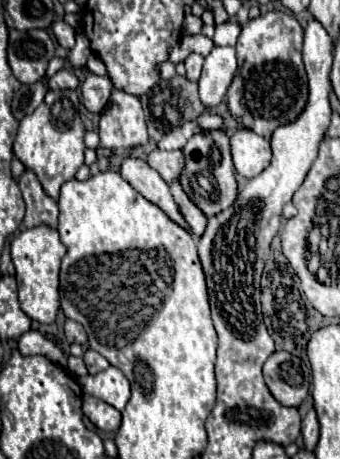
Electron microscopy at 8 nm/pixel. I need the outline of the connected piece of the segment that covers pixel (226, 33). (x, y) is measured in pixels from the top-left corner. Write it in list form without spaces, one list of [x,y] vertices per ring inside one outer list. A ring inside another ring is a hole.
[[[223,23],[215,27],[215,35],[213,35],[213,43],[215,45],[235,45],[237,37],[241,33],[241,23]]]

